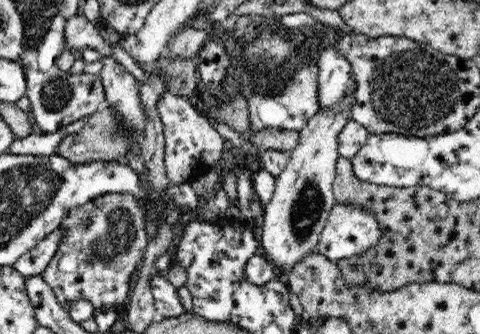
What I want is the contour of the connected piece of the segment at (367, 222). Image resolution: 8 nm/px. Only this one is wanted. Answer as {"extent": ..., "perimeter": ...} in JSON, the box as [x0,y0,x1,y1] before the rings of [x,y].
{"extent":[316,203,380,261],"perimeter":[[[339,203],[331,210],[327,222],[319,235],[316,250],[329,260],[338,261],[376,247],[380,241],[380,228],[370,210],[356,205]]]}

